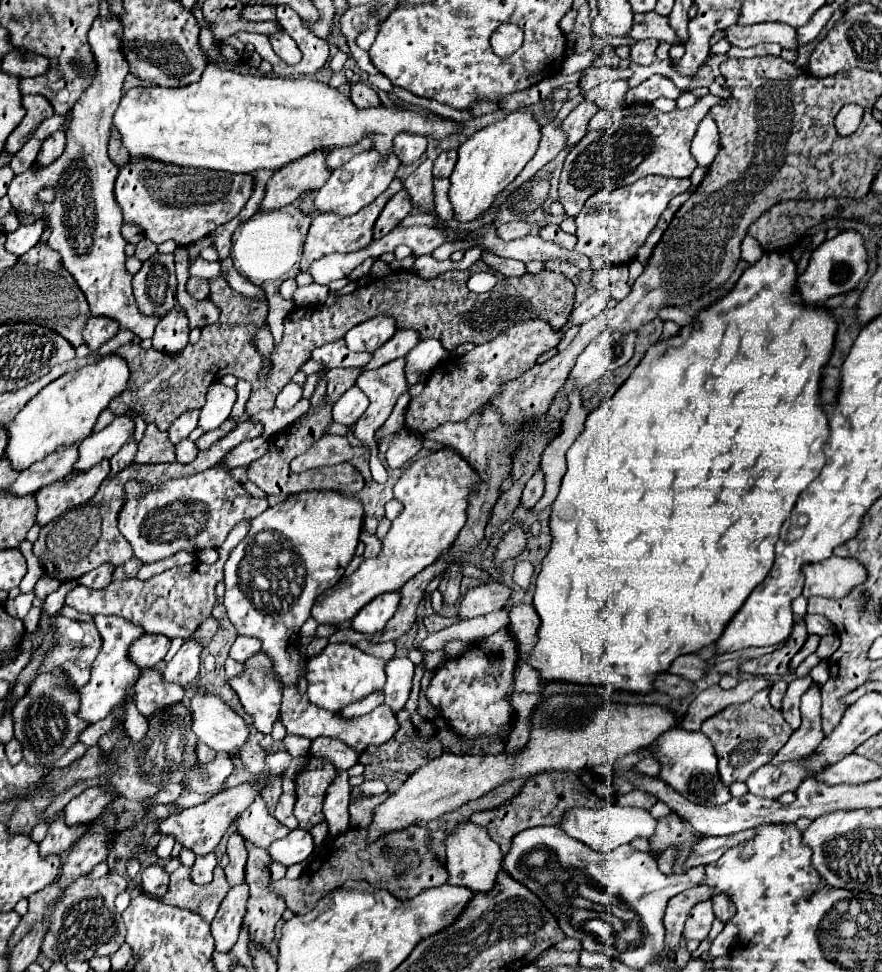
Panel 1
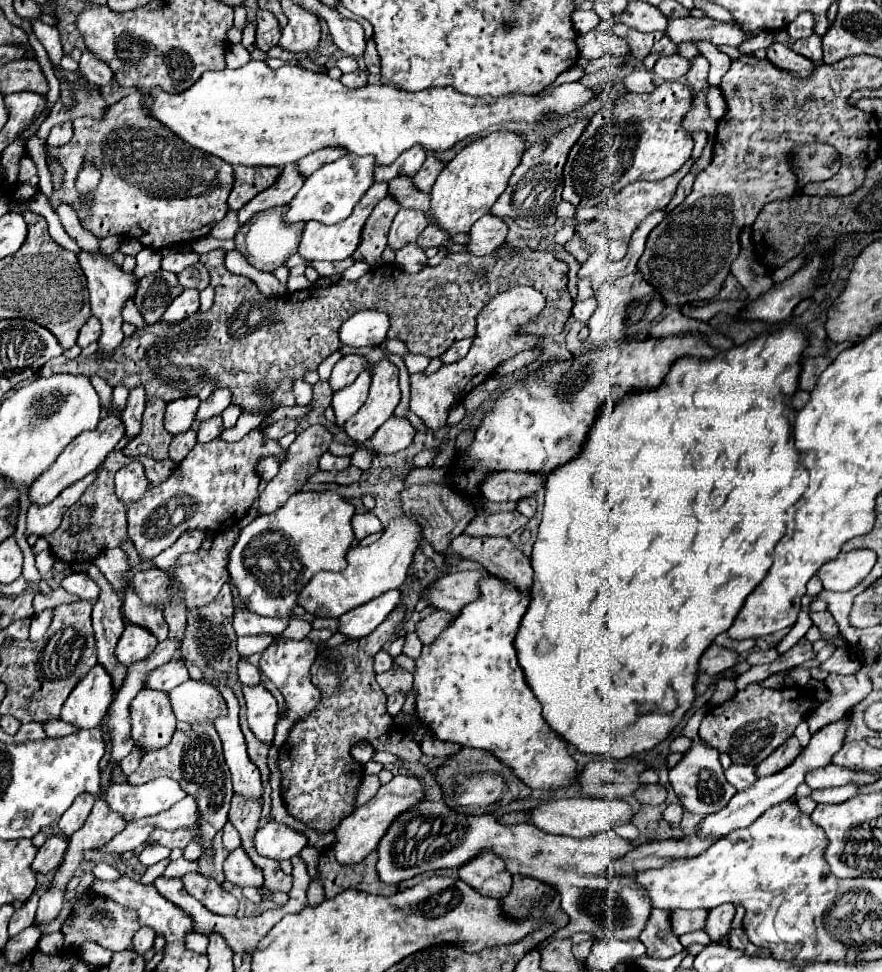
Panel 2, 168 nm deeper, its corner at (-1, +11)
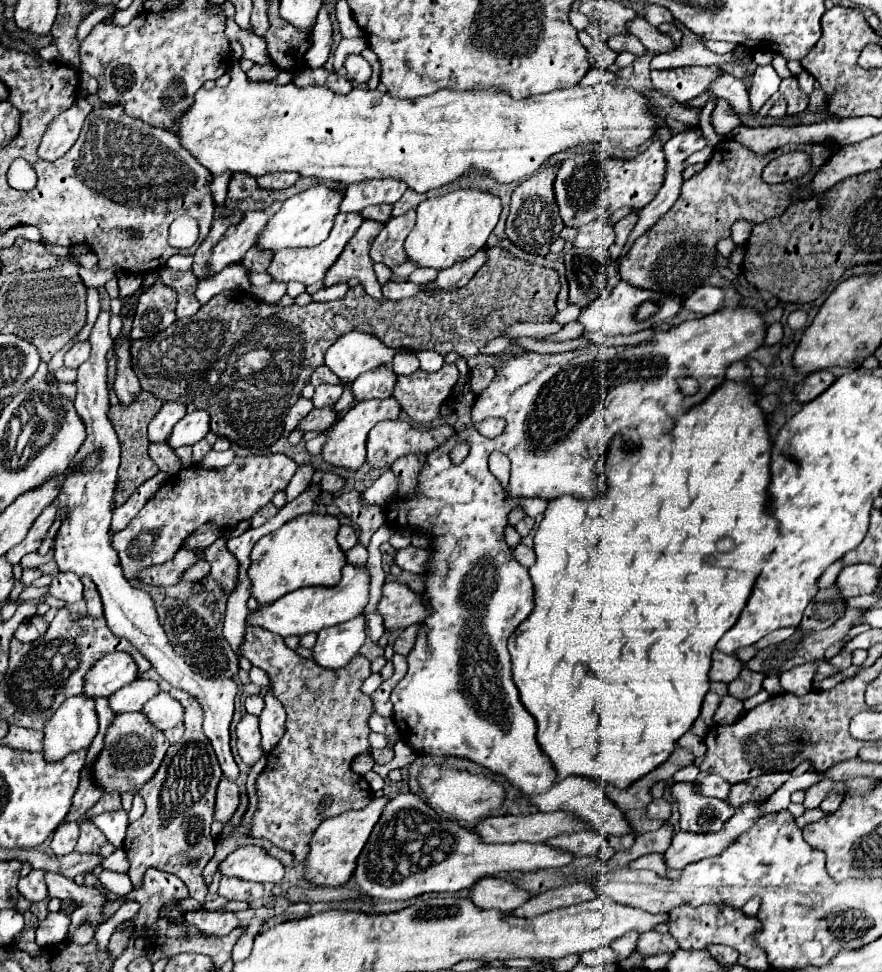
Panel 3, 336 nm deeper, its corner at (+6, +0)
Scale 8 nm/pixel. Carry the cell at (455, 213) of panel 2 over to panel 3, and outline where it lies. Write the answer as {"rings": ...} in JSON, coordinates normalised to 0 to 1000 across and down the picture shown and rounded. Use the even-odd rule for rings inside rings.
{"rings":[[[515,195],[503,202],[481,206],[472,214],[472,233],[458,249],[463,265],[474,270],[474,274],[490,274],[494,278],[533,265],[540,257],[551,253],[556,239],[565,230],[567,218],[569,206],[551,195]]]}

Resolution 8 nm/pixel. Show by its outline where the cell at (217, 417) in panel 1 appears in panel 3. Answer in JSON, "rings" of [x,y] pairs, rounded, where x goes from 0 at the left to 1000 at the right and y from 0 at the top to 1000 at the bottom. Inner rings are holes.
{"rings":[[[220,422],[215,426],[211,426],[195,442],[193,451],[190,451],[190,457],[195,461],[202,461],[202,459],[218,459],[222,457],[224,453],[229,453],[234,447],[238,444],[238,428],[236,424],[231,422]]]}

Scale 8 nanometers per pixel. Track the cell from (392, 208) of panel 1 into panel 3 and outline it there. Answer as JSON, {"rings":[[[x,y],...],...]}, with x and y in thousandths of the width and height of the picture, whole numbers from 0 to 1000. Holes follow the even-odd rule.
{"rings":[[[413,226],[410,233],[406,235],[406,239],[399,243],[399,247],[392,251],[385,265],[381,267],[379,276],[372,278],[372,282],[367,286],[367,294],[376,294],[383,290],[395,290],[397,286],[406,286],[408,292],[413,294],[413,298],[422,307],[431,309],[433,296],[431,296],[431,290],[426,288],[426,282],[422,276],[424,267],[420,265],[420,253],[433,235],[435,235],[433,228]]]}

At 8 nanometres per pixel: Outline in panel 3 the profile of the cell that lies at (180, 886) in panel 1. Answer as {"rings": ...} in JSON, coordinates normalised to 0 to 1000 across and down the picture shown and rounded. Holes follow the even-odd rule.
{"rings":[[[218,936],[211,938],[209,944],[224,953],[229,959],[238,961],[238,963],[256,963],[261,961],[268,953],[268,940],[265,938],[236,938],[236,936]]]}

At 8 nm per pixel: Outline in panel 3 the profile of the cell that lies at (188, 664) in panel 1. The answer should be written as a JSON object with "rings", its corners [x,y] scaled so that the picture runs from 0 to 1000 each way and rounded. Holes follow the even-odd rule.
{"rings":[[[156,698],[150,704],[136,708],[127,718],[125,718],[125,728],[132,735],[138,733],[156,733],[161,730],[161,726],[177,716],[177,712],[181,712],[181,706],[177,700],[168,700],[168,698]]]}

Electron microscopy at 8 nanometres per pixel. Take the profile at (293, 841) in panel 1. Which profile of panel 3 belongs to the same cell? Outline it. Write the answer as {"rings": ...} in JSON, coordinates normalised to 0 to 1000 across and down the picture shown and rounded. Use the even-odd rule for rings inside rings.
{"rings":[[[272,870],[252,889],[249,897],[254,901],[265,901],[274,905],[286,905],[295,909],[315,909],[322,901],[322,891],[315,883],[308,883],[297,870]]]}

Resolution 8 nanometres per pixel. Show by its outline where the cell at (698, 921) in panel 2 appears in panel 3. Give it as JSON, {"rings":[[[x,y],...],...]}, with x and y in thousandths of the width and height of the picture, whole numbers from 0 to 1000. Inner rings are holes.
{"rings":[[[744,957],[726,961],[723,971],[721,971],[721,977],[728,979],[730,984],[741,984],[741,981],[751,981],[751,979],[766,979],[766,975],[769,975],[769,969],[764,963],[748,961]]]}

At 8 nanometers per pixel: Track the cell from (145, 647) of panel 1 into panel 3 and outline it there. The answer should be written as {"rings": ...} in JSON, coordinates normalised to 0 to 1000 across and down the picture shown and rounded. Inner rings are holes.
{"rings":[[[127,671],[116,675],[100,691],[95,714],[98,716],[125,716],[138,706],[156,698],[156,683],[145,671]]]}

